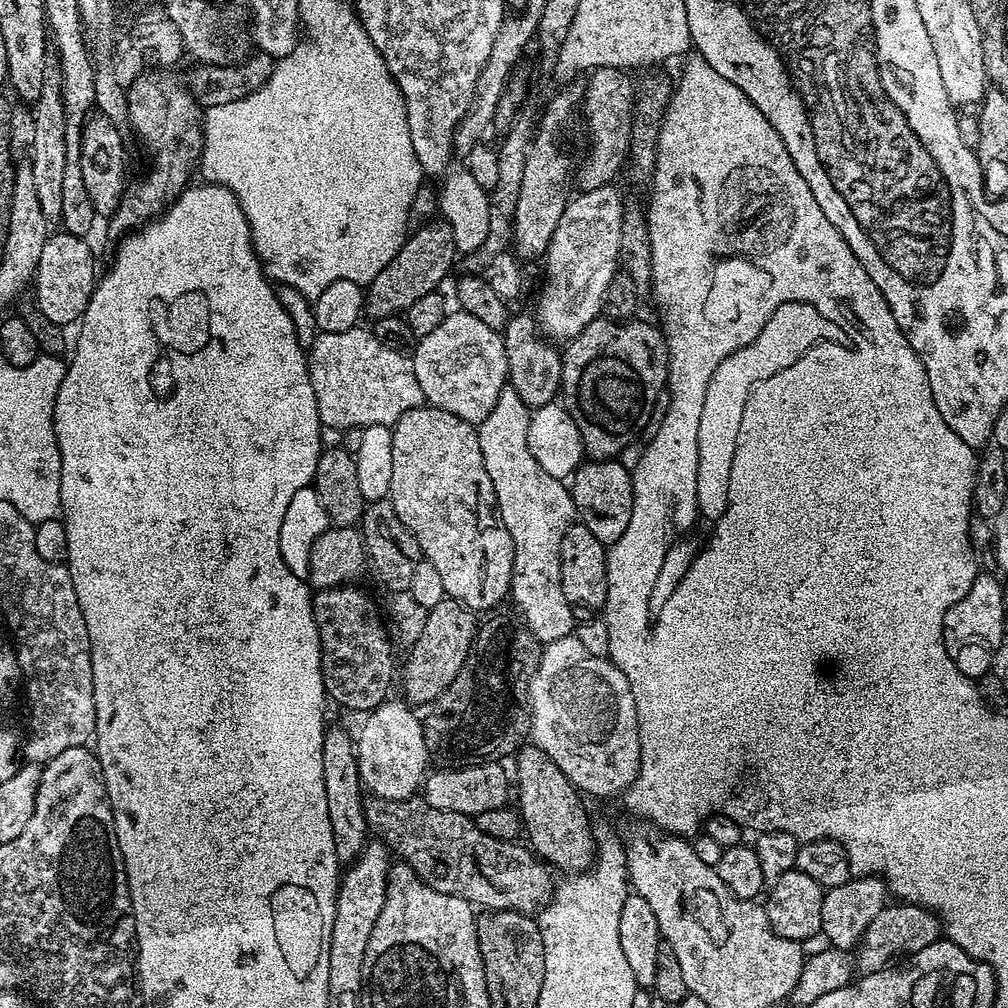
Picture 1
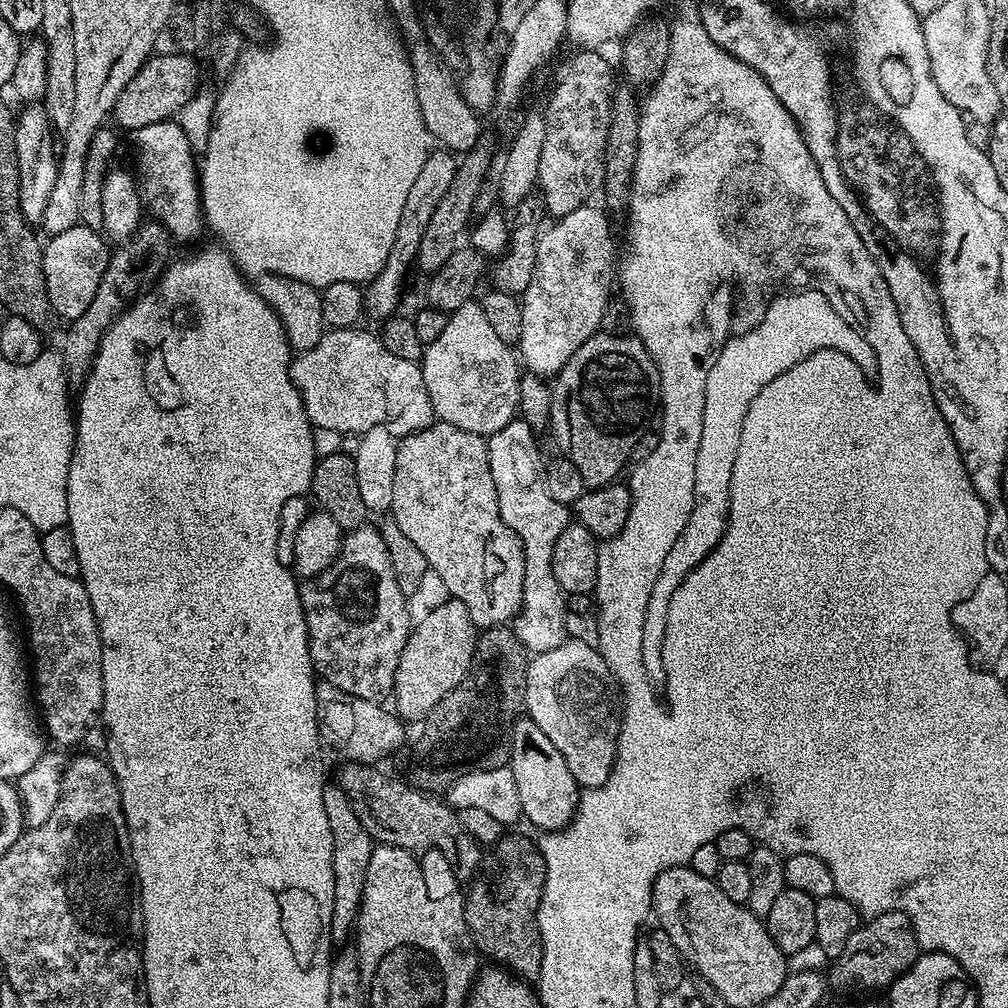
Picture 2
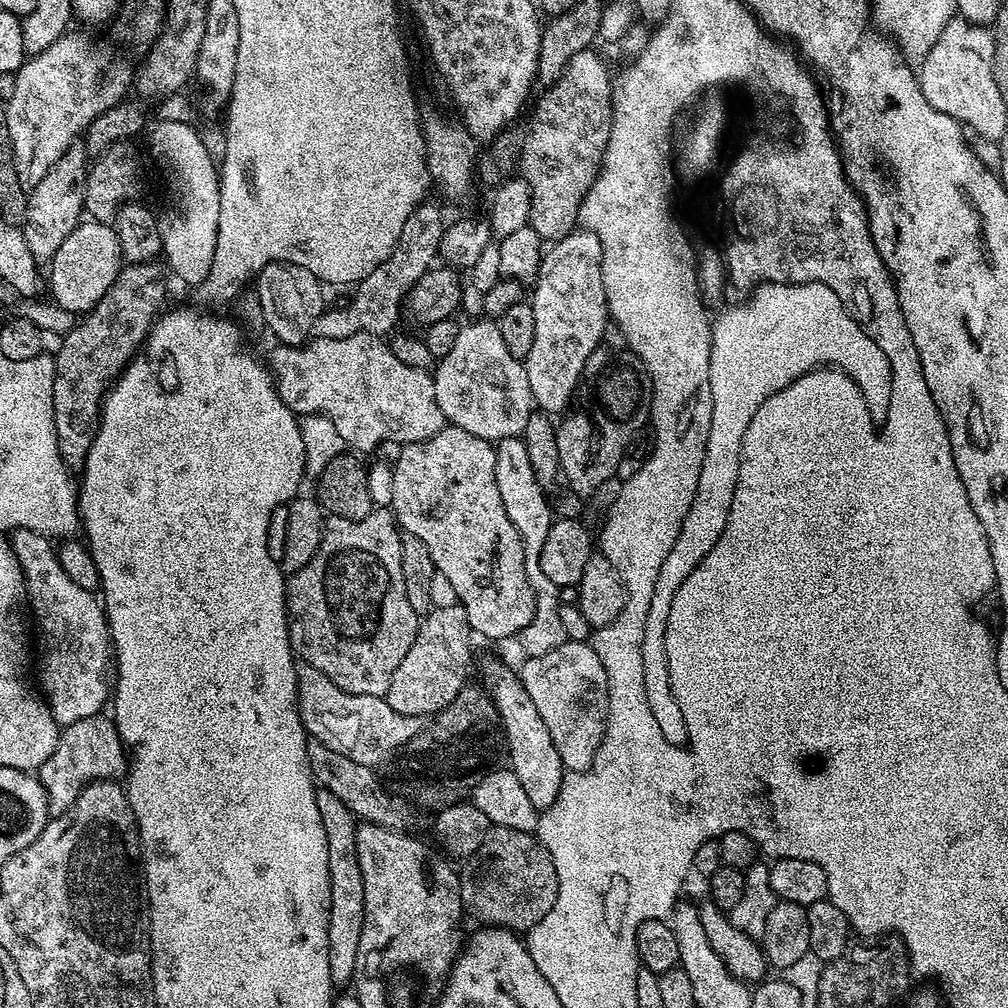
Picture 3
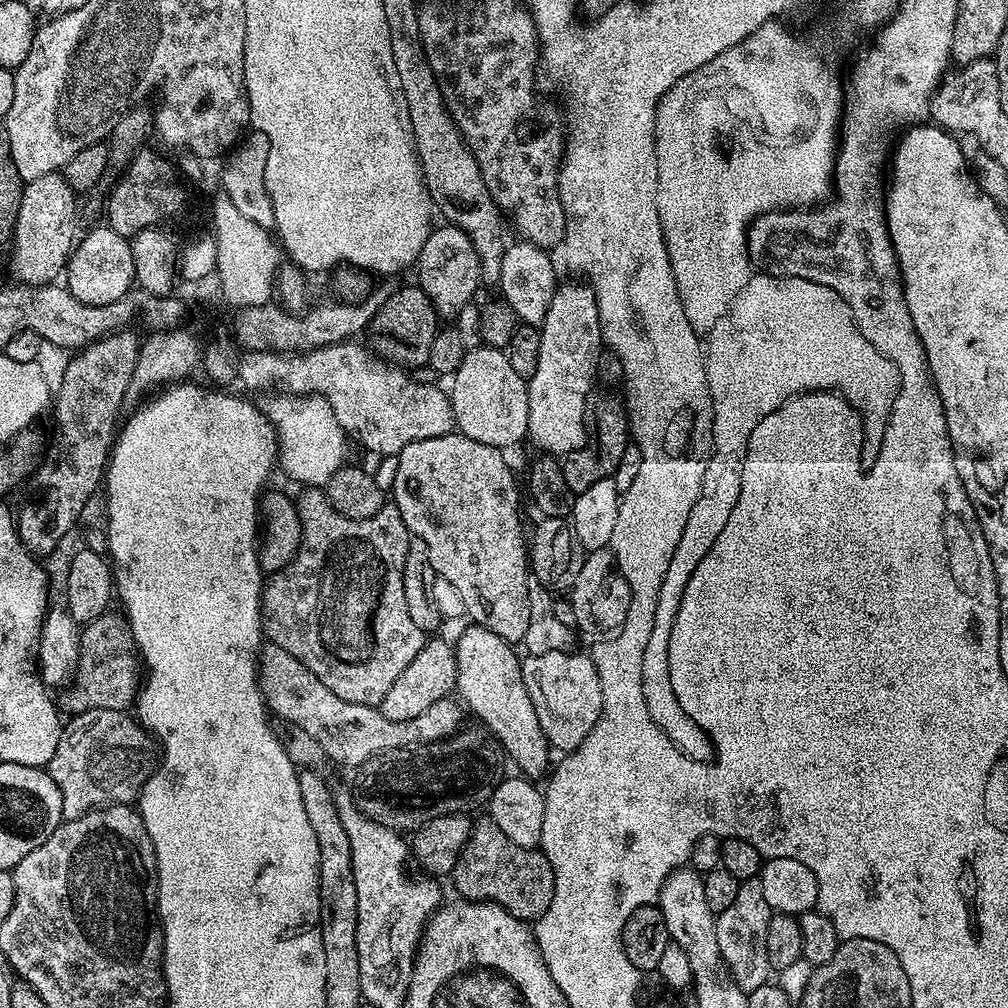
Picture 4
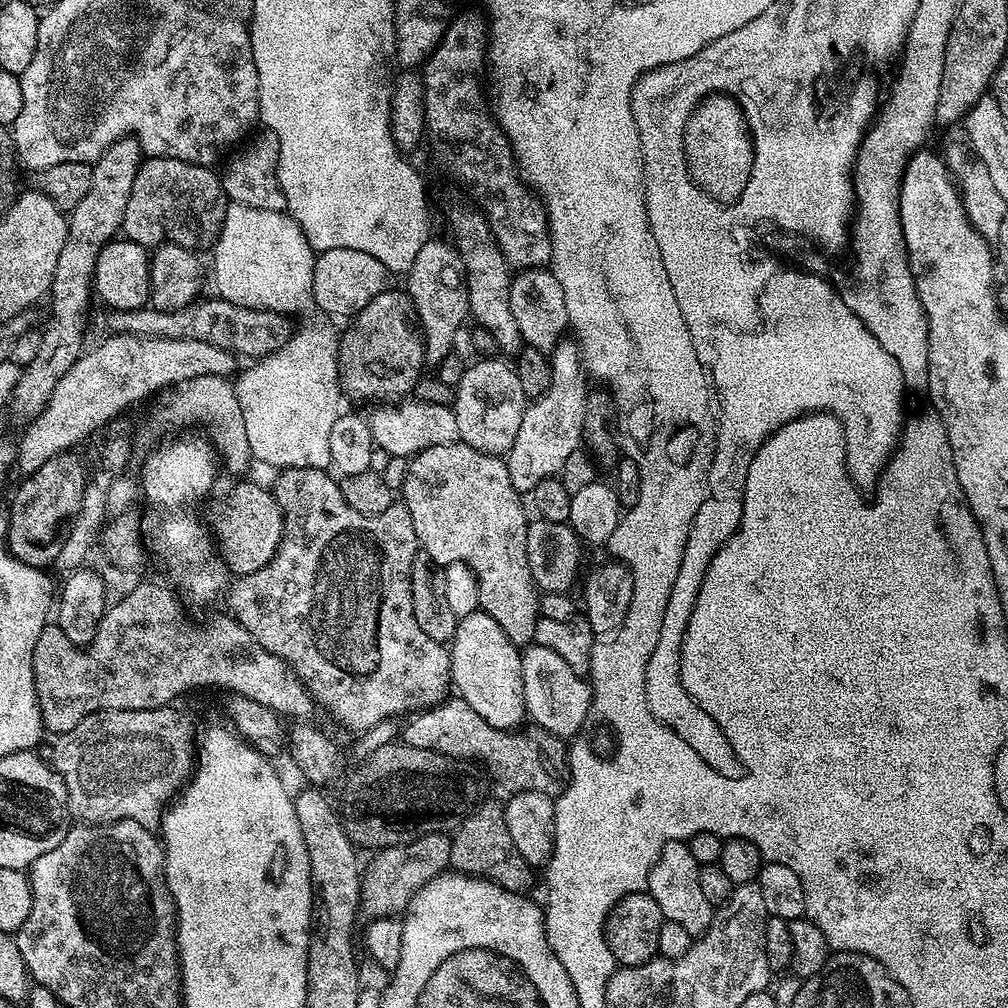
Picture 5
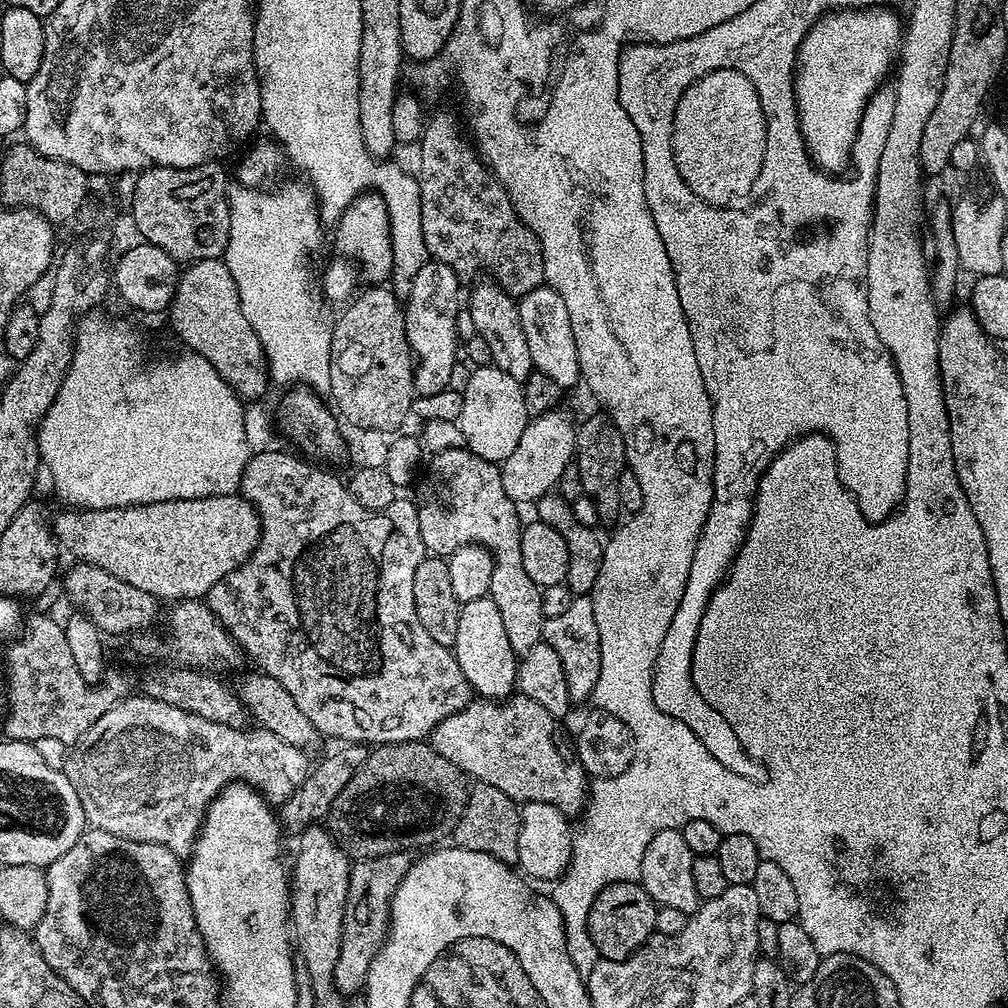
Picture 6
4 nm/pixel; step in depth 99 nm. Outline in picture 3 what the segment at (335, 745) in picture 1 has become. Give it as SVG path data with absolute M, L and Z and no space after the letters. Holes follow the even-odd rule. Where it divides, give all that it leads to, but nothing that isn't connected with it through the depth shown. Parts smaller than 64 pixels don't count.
M322 787L316 789L316 801L318 802L318 815L322 817L322 830L326 830L326 850L328 851L328 861L330 862L330 918L328 919L328 953L330 954L330 978L333 985L351 985L356 974L356 963L358 962L358 938L362 938L362 922L364 921L364 899L366 890L362 890L362 870L358 870L358 842L356 841L356 825L358 823L355 816L346 805L342 798L337 798L335 794L330 794L330 790Z

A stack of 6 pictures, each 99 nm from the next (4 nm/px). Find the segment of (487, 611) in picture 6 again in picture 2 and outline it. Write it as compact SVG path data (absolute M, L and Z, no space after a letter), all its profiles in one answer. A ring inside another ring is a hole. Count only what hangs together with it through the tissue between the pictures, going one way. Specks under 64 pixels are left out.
M521 718L512 725L512 754L510 767L518 785L518 798L522 802L522 816L541 833L559 832L571 822L580 801L581 787L576 783L566 758L554 750L554 742L532 720Z

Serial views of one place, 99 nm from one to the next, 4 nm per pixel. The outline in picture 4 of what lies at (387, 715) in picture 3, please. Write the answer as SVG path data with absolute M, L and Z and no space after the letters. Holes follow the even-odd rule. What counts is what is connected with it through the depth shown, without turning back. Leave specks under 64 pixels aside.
M268 642L259 649L260 688L268 703L271 715L294 722L302 730L307 730L318 746L322 746L325 757L336 764L345 764L352 770L359 769L372 756L395 748L412 748L415 744L433 744L435 740L447 740L461 731L466 712L455 699L445 698L434 702L418 718L406 718L406 722L390 722L379 707L358 702L346 702L338 698L334 690L326 690L326 685L294 654L282 650L282 646Z

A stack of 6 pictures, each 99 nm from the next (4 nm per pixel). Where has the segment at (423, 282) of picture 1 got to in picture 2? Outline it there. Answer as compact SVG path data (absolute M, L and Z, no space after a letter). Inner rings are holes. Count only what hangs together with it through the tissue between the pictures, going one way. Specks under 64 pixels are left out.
M482 138L459 159L455 176L438 203L438 207L432 213L430 223L426 226L426 232L422 237L415 260L418 270L420 268L425 274L436 272L461 245L463 241L461 238L463 234L465 237L474 216L476 195L488 177L489 168L495 155L496 148L493 144L487 138Z

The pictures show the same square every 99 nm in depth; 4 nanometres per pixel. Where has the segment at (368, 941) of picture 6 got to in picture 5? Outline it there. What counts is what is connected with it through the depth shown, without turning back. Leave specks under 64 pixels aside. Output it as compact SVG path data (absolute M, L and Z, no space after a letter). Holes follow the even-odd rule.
M446 832L426 834L409 844L379 849L369 866L367 863L360 881L360 907L363 915L368 915L368 918L388 918L403 913L412 896L418 894L426 882L449 871L451 849L452 838Z

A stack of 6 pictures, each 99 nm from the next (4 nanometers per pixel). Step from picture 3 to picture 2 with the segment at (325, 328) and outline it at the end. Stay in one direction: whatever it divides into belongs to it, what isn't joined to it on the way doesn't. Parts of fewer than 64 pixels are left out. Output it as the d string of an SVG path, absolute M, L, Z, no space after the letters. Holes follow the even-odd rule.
M438 148L431 151L425 165L422 166L421 173L418 174L417 181L414 182L406 198L406 204L402 208L401 221L398 224L398 234L396 235L394 246L391 248L390 256L386 260L383 270L369 281L363 291L363 307L365 313L385 320L395 315L399 311L399 304L402 298L402 288L408 276L408 272L415 265L415 260L419 246L422 242L426 226L430 223L432 213L438 207L444 193L448 190L452 178L458 168L457 157L448 149Z

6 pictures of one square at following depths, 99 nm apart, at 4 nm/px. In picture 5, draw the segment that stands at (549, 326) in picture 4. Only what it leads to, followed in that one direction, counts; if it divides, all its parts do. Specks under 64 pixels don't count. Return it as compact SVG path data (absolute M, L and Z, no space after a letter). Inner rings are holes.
M572 338L561 340L550 354L550 359L550 386L525 407L514 446L504 460L514 488L521 494L530 494L540 482L559 475L566 459L579 451L584 440L583 422L590 388L586 386L588 376L579 343Z

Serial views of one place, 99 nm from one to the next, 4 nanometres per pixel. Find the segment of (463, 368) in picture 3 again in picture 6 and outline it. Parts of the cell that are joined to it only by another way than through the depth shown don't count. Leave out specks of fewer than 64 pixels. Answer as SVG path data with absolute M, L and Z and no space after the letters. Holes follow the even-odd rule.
M480 366L473 371L470 382L463 392L462 414L458 421L466 447L493 462L503 462L513 454L530 417L524 401L524 389L521 381L502 374L502 370L491 366Z

